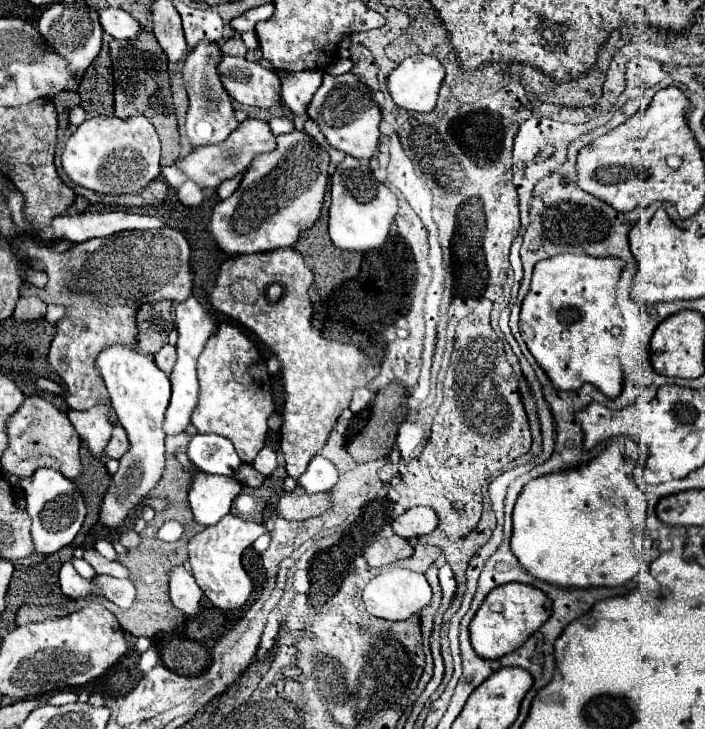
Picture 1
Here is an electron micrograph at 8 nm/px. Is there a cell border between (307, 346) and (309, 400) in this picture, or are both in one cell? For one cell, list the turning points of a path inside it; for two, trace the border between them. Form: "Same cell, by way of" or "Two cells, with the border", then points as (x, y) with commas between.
Same cell, by way of (314, 372)

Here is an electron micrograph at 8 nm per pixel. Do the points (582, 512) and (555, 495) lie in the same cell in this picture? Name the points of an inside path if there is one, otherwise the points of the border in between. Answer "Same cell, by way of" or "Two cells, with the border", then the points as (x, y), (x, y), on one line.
Same cell, by way of (561, 510)

